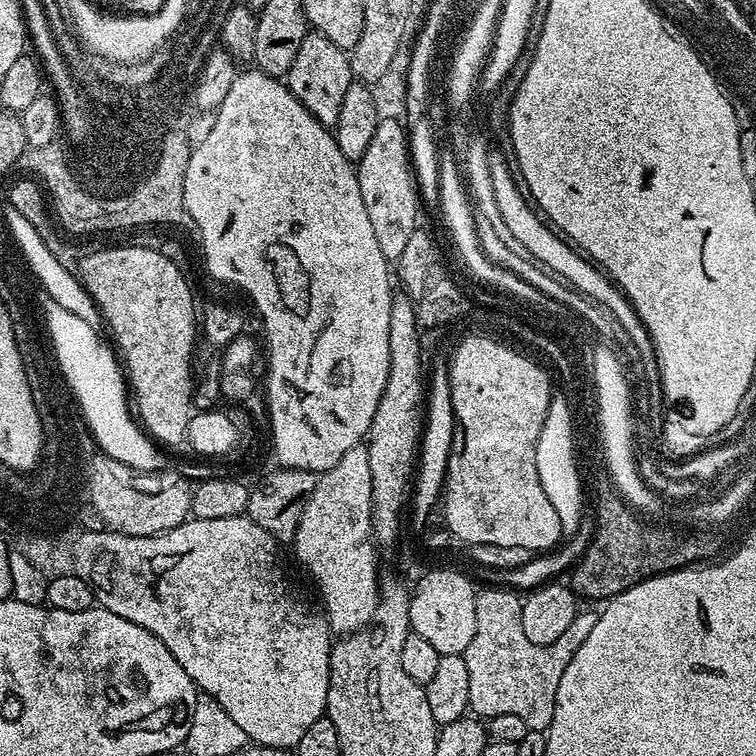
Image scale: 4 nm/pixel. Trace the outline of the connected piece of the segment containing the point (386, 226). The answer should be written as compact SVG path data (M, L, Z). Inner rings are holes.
M381 119L374 130L374 138L370 138L370 146L366 146L366 154L355 165L358 186L362 190L362 203L366 205L366 215L370 217L370 227L374 229L374 239L388 261L395 262L402 258L404 249L414 230L418 226L416 220L420 216L422 201L420 189L416 182L416 170L412 166L412 154L408 146L408 133L405 125L400 120Z

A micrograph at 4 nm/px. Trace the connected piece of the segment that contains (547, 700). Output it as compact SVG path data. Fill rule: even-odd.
M504 586L487 587L477 591L474 638L470 638L470 646L462 653L470 677L469 709L480 718L518 714L518 718L526 722L529 732L547 733L554 718L558 682L562 682L570 658L578 654L578 646L582 646L590 630L594 630L597 613L577 611L574 622L566 626L557 640L535 644L526 638L526 630L522 630L521 597Z

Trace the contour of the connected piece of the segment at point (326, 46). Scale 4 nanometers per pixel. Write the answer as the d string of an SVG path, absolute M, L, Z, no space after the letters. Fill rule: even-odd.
M315 30L309 31L298 46L298 54L286 75L288 89L292 91L294 98L298 98L298 102L302 102L302 106L306 106L306 110L310 110L310 114L314 114L314 118L329 130L335 129L338 110L342 110L342 98L353 82L349 53L334 46L330 38Z

